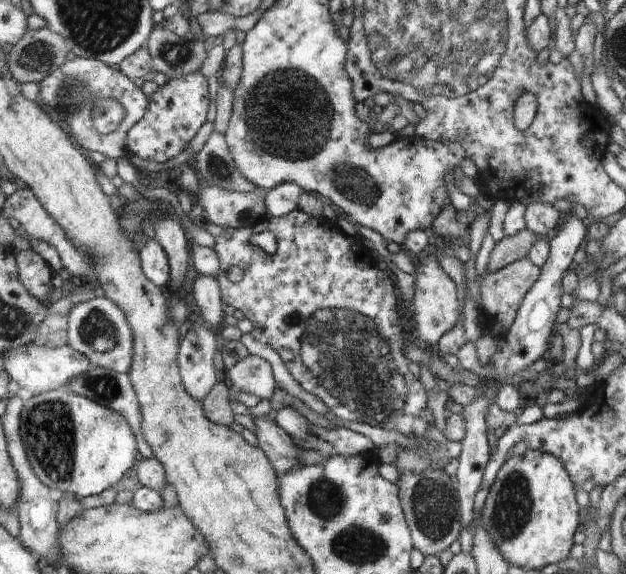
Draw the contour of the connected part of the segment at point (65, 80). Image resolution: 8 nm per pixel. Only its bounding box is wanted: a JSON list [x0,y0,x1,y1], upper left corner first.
[38,56,148,159]

